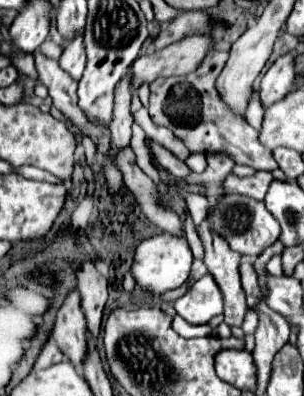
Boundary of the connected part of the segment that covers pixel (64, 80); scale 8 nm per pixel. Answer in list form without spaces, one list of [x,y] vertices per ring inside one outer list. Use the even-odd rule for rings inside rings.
[[[35,51],[33,57],[35,57],[37,73],[39,73],[39,83],[43,83],[49,89],[53,105],[71,123],[75,123],[83,133],[87,133],[93,139],[97,153],[101,153],[103,157],[109,157],[109,151],[111,151],[109,127],[97,127],[97,123],[89,123],[89,119],[81,115],[81,109],[77,107],[77,81],[65,75],[65,71],[61,71],[59,61],[47,59],[39,51]],[[97,139],[101,139],[101,143],[97,143]]]

